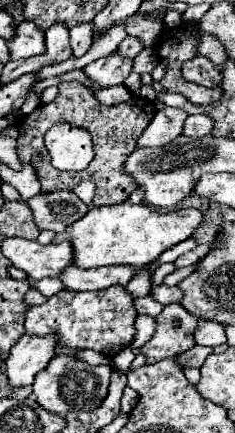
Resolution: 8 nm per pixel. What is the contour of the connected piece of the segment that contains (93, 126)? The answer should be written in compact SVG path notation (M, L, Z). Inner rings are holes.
M64 81L64 83L60 83L60 93L58 93L56 101L34 109L30 115L24 115L16 123L16 129L18 129L16 153L18 153L18 159L22 165L32 163L32 155L36 151L40 151L44 155L44 159L40 163L32 163L32 167L38 175L38 181L42 185L42 193L50 193L50 191L58 191L58 189L72 191L82 179L86 179L96 185L96 195L94 195L96 207L98 205L116 205L116 203L126 201L128 195L136 189L134 181L130 181L130 177L126 177L126 173L122 173L122 161L124 161L126 153L130 153L130 149L136 147L136 139L146 129L146 125L150 123L152 117L154 117L154 109L142 97L132 97L126 103L106 107L106 105L100 105L82 83ZM56 123L70 123L74 127L86 129L92 135L96 153L84 171L66 173L66 171L58 171L50 165L50 157L48 157L48 151L44 145L44 133Z

